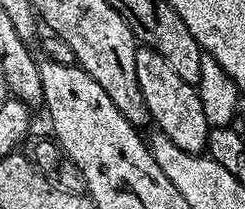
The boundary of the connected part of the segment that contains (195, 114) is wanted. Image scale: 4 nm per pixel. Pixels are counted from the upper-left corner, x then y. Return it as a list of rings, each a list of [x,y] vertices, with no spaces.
[[[137,47],[134,70],[138,73],[138,86],[142,86],[142,98],[146,98],[151,123],[156,123],[155,127],[166,134],[174,146],[187,152],[203,153],[208,147],[209,125],[197,85],[182,82],[182,74],[178,74],[178,70],[174,70],[174,66],[170,66],[170,62],[153,48]]]

